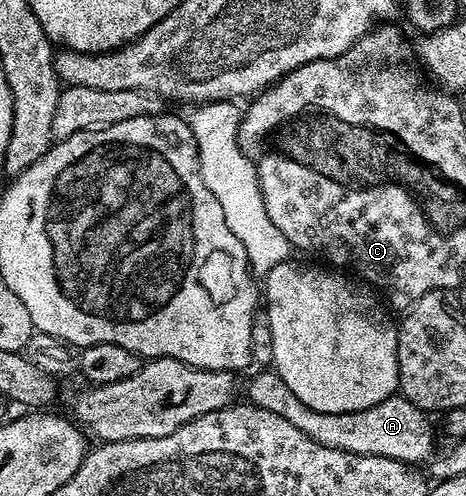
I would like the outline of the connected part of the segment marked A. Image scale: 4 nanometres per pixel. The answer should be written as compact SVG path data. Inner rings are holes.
M259 370L259 373L247 384L246 399L261 410L269 410L285 422L293 422L301 434L316 440L321 446L345 450L362 456L380 456L393 458L402 464L417 466L430 461L435 448L435 436L431 433L428 413L409 402L402 394L385 398L385 402L370 404L365 410L356 412L322 412L313 410L274 370Z

